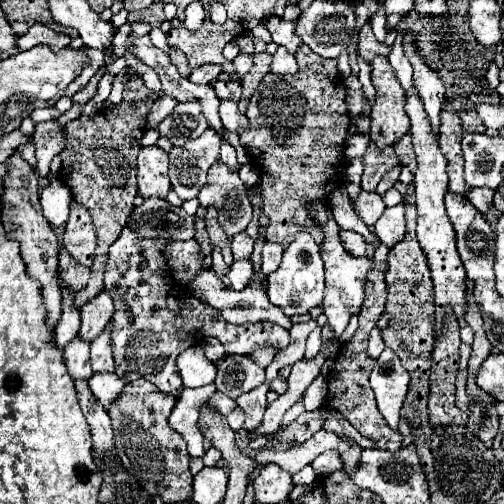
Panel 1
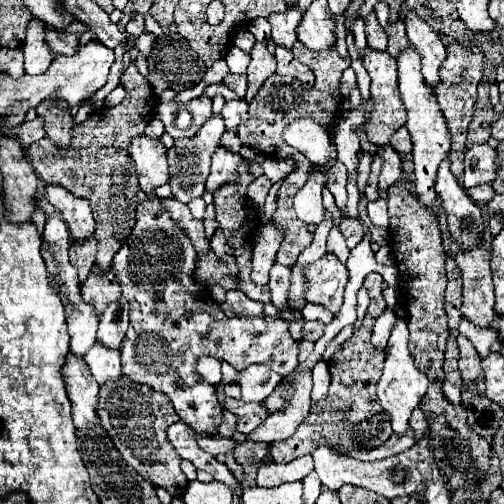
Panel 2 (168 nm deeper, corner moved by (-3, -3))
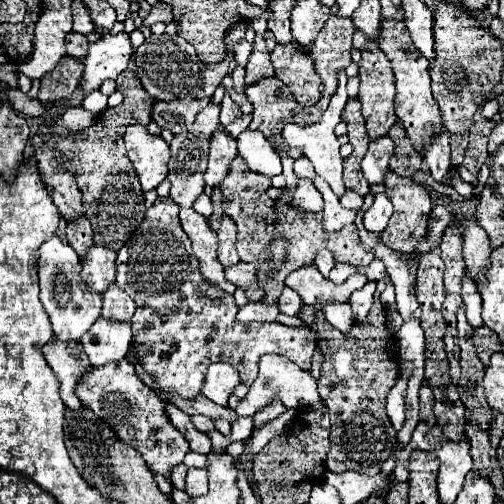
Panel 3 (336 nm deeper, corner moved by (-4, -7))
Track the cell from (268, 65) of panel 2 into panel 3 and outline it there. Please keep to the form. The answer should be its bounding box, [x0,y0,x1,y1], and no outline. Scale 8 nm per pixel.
[246,35,274,85]

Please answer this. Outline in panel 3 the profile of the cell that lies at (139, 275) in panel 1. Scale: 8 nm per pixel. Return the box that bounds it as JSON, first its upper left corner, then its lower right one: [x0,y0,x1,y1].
[116,197,316,399]

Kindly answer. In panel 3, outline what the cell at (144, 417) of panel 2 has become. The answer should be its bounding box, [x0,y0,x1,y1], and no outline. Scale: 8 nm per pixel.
[76,359,190,479]

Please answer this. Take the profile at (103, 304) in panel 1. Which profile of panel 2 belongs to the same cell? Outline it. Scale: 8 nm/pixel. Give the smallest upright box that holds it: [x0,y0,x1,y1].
[81,267,121,315]

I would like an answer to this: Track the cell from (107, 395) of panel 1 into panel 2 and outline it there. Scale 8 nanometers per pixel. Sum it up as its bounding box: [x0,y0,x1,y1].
[85,341,121,383]

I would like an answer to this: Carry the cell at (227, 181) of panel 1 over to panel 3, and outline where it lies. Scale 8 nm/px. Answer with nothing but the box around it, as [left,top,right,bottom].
[204,127,238,187]

